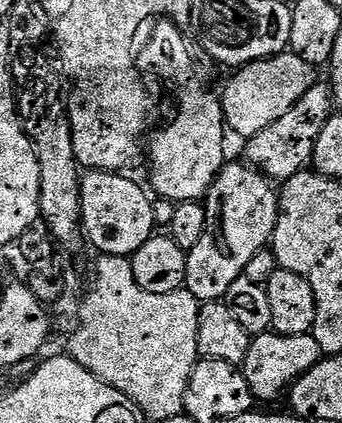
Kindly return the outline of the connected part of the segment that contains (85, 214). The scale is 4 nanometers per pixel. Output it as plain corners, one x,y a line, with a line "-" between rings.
91,170
81,175
81,231
85,241
90,241
98,254
130,258
149,238
155,237
156,223
151,195
126,177
130,176
122,172
109,174
107,170

